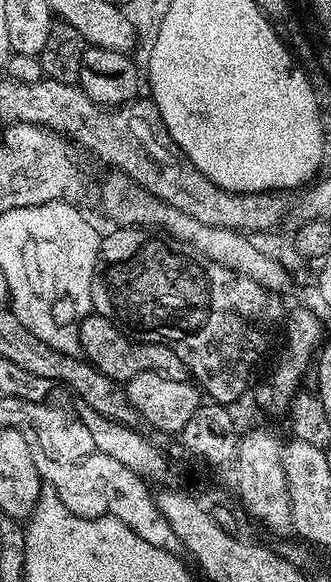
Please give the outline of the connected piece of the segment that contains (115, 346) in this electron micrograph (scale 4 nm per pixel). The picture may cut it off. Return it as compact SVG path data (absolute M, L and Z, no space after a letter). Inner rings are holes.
M95 313L80 323L80 348L89 363L94 364L104 376L121 385L142 372L160 372L172 380L184 380L188 377L185 363L168 346L130 339L115 323Z

